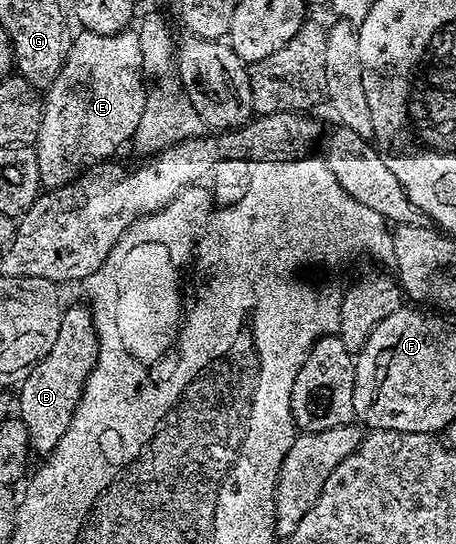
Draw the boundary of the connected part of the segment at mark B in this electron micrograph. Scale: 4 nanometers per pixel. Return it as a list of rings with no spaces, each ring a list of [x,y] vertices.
[[[67,305],[62,311],[62,323],[60,324],[60,336],[56,336],[56,344],[52,344],[52,352],[28,372],[28,376],[17,387],[16,414],[26,423],[28,436],[30,437],[30,449],[35,455],[48,456],[60,444],[60,436],[68,432],[68,424],[72,424],[74,413],[80,404],[80,396],[86,391],[86,378],[92,372],[92,368],[98,359],[98,337],[94,331],[94,317],[90,314],[89,305]]]

